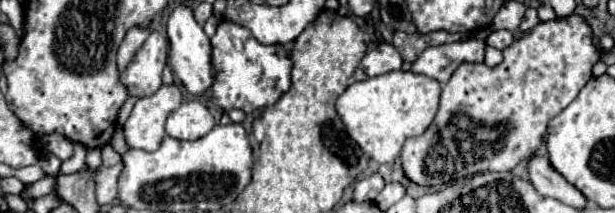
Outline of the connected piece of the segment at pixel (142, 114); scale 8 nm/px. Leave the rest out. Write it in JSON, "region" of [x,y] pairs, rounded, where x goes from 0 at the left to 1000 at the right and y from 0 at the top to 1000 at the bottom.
{"region":[[[285,390],[259,408],[259,427],[242,455],[229,455],[200,596],[210,690],[233,709],[259,700],[268,643],[268,559],[294,484],[298,446]]]}

